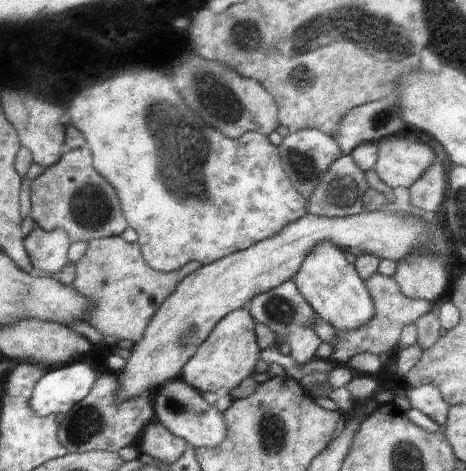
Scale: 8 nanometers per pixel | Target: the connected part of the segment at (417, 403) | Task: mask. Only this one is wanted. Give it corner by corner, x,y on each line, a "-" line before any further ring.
426,384
421,387
410,388
406,398
408,398
411,408
419,410
426,416
433,417
439,425
448,420
447,414
450,406
442,398
442,393
437,386

